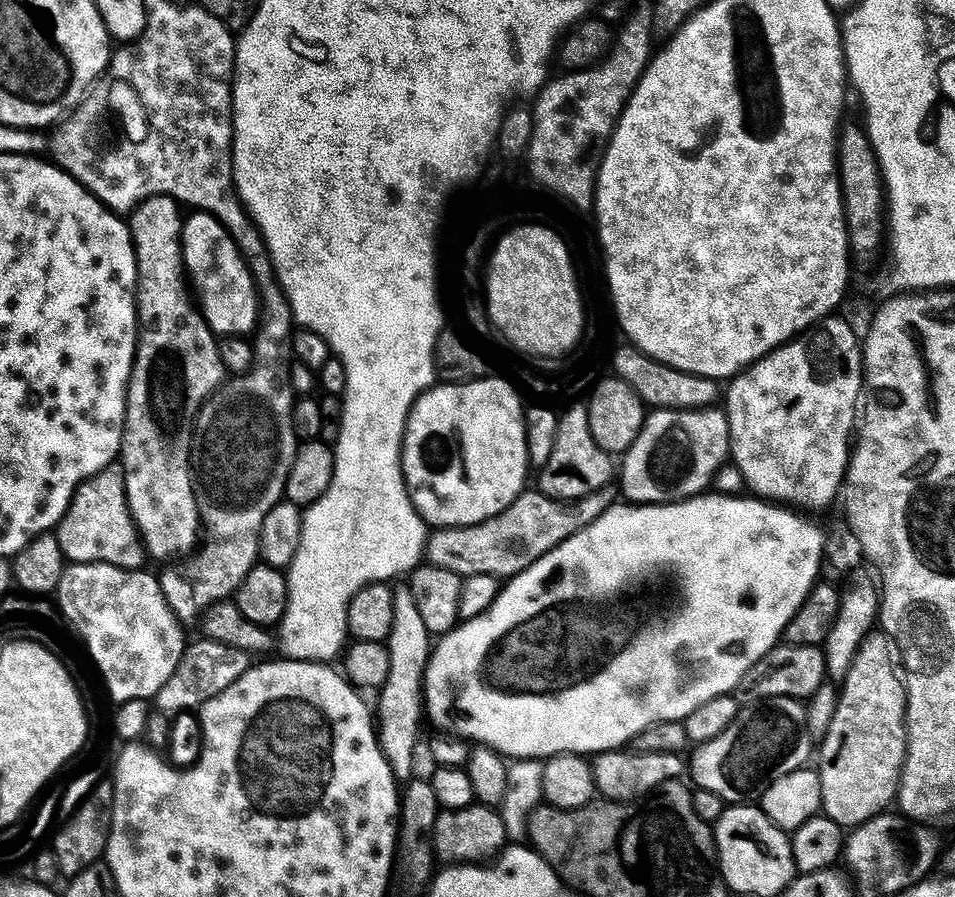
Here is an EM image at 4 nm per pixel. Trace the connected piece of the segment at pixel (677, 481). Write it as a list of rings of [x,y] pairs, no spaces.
[[[713,406],[710,408],[693,408],[691,410],[681,410],[678,408],[665,408],[663,410],[656,410],[651,413],[645,419],[644,425],[642,426],[642,434],[638,434],[638,438],[634,442],[634,446],[629,452],[624,453],[622,457],[622,463],[624,463],[624,469],[619,469],[618,472],[618,484],[624,487],[625,501],[631,502],[635,505],[638,504],[679,504],[681,500],[690,500],[694,496],[705,495],[713,487],[716,471],[719,468],[724,467],[725,464],[729,463],[730,453],[732,451],[732,435],[730,434],[730,426],[728,425],[728,413],[727,411],[721,410],[719,407]]]

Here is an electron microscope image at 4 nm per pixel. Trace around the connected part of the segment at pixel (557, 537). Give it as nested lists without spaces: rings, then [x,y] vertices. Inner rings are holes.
[[[611,487],[600,489],[586,498],[564,503],[545,496],[539,490],[526,490],[509,508],[481,524],[465,528],[442,528],[428,537],[427,563],[450,570],[461,578],[494,576],[511,578],[524,572],[538,558],[553,552],[562,542],[594,523],[602,513],[617,503]]]

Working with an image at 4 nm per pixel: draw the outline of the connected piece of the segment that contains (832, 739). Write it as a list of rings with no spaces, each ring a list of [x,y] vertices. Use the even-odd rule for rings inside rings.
[[[876,630],[862,642],[860,652],[850,666],[848,676],[842,682],[840,705],[834,714],[834,722],[818,748],[818,760],[820,756],[818,771],[822,782],[822,802],[824,803],[823,815],[838,822],[845,830],[859,828],[866,821],[879,816],[889,807],[887,804],[891,800],[893,803],[897,799],[900,775],[904,769],[907,753],[908,689],[898,671],[898,660],[894,655],[892,641],[884,635],[883,631]]]

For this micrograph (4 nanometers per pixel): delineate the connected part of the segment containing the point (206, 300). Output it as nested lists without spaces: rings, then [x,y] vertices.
[[[199,210],[191,215],[184,221],[180,244],[184,248],[186,276],[194,289],[200,314],[217,337],[251,337],[258,328],[260,297],[248,263],[219,218]]]

